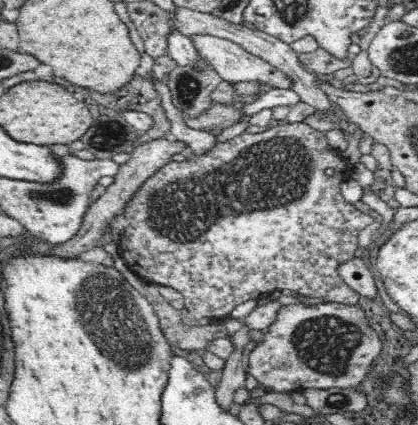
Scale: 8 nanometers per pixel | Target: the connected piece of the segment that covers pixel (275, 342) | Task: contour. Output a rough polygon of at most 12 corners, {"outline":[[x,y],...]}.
{"outline":[[282,305],[247,394],[355,389],[381,340],[368,308]]}

